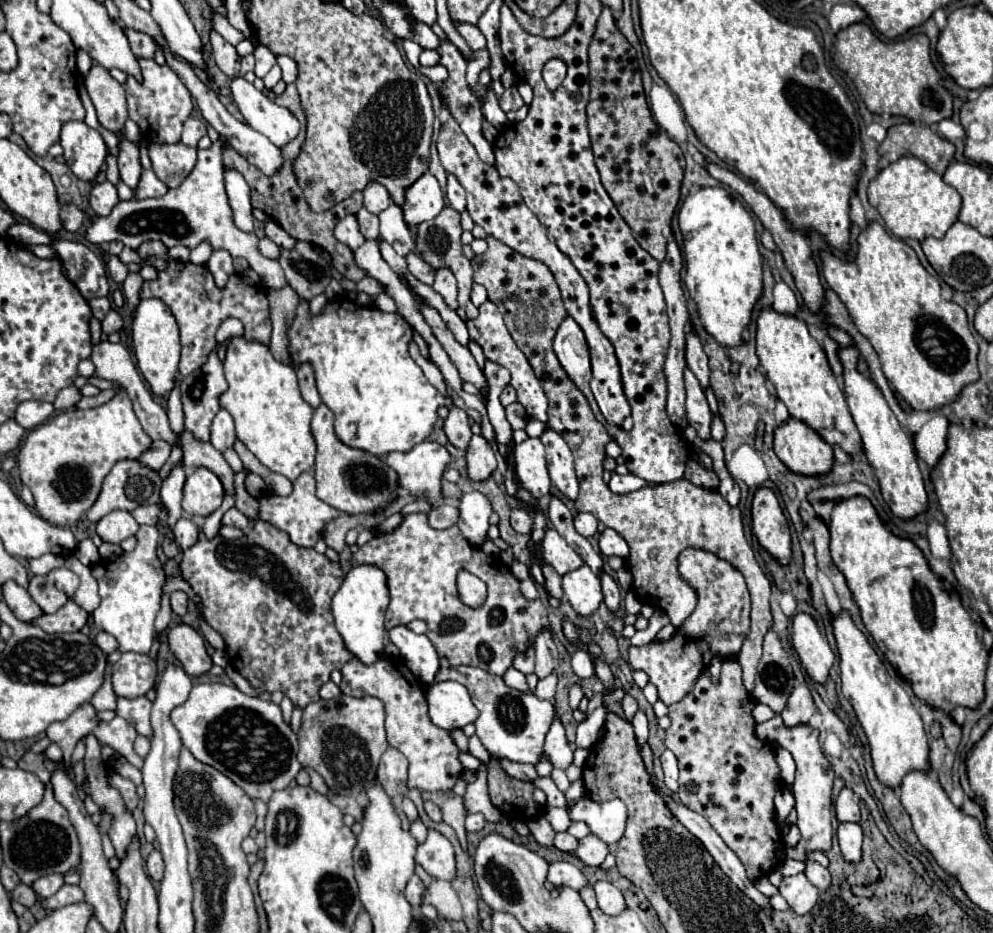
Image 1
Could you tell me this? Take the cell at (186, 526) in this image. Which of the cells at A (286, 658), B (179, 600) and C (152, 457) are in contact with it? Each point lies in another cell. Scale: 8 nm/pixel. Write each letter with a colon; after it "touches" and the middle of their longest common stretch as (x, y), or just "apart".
A: touches (194, 543)
B: apart
C: apart

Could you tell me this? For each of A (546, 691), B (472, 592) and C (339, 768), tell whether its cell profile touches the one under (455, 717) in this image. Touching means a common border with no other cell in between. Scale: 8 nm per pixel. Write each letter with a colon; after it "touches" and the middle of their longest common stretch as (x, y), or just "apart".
A: apart
B: apart
C: apart

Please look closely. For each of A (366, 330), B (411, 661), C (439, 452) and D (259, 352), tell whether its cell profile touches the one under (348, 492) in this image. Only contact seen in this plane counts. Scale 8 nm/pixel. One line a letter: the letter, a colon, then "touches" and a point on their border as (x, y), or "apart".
A: touches (343, 441)
B: apart
C: touches (393, 469)
D: touches (313, 439)

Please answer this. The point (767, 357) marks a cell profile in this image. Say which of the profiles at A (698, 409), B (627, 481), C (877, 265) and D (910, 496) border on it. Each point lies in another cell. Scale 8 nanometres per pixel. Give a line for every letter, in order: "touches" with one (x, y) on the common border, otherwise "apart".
A: apart
B: apart
C: apart
D: touches (852, 417)

